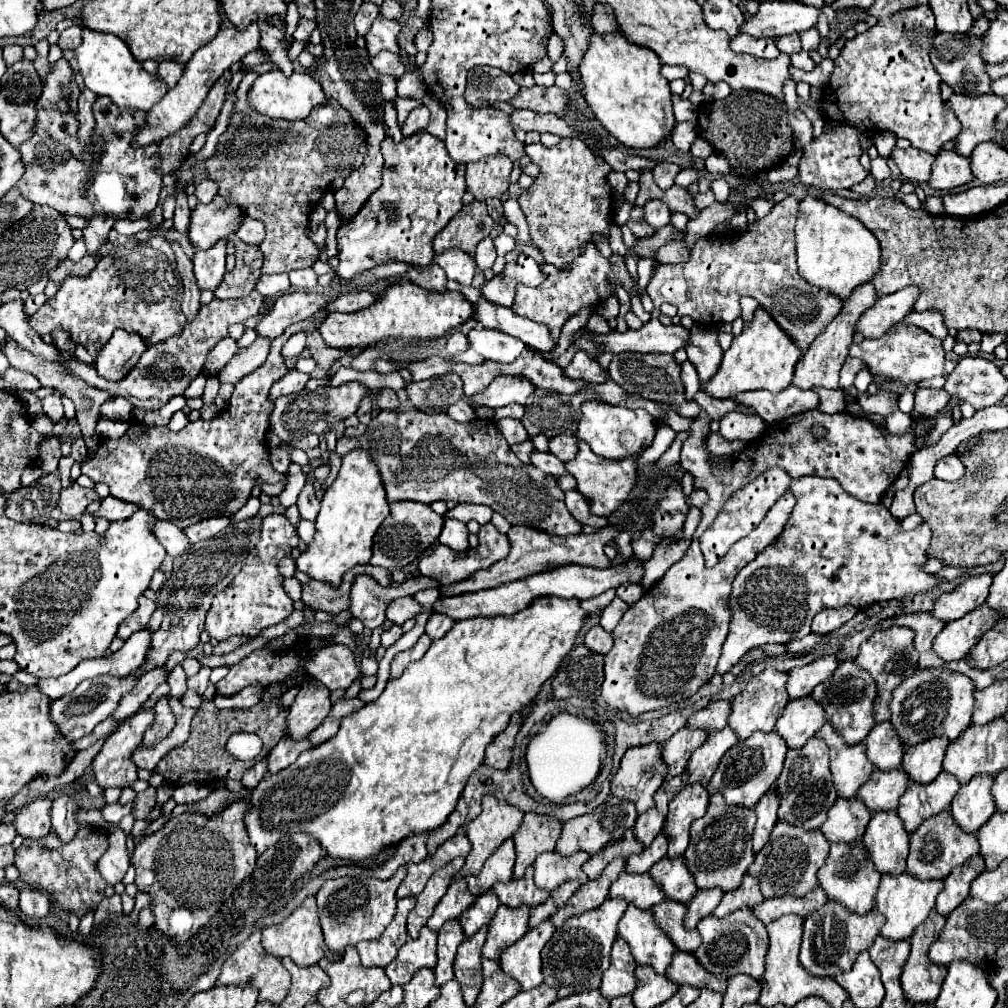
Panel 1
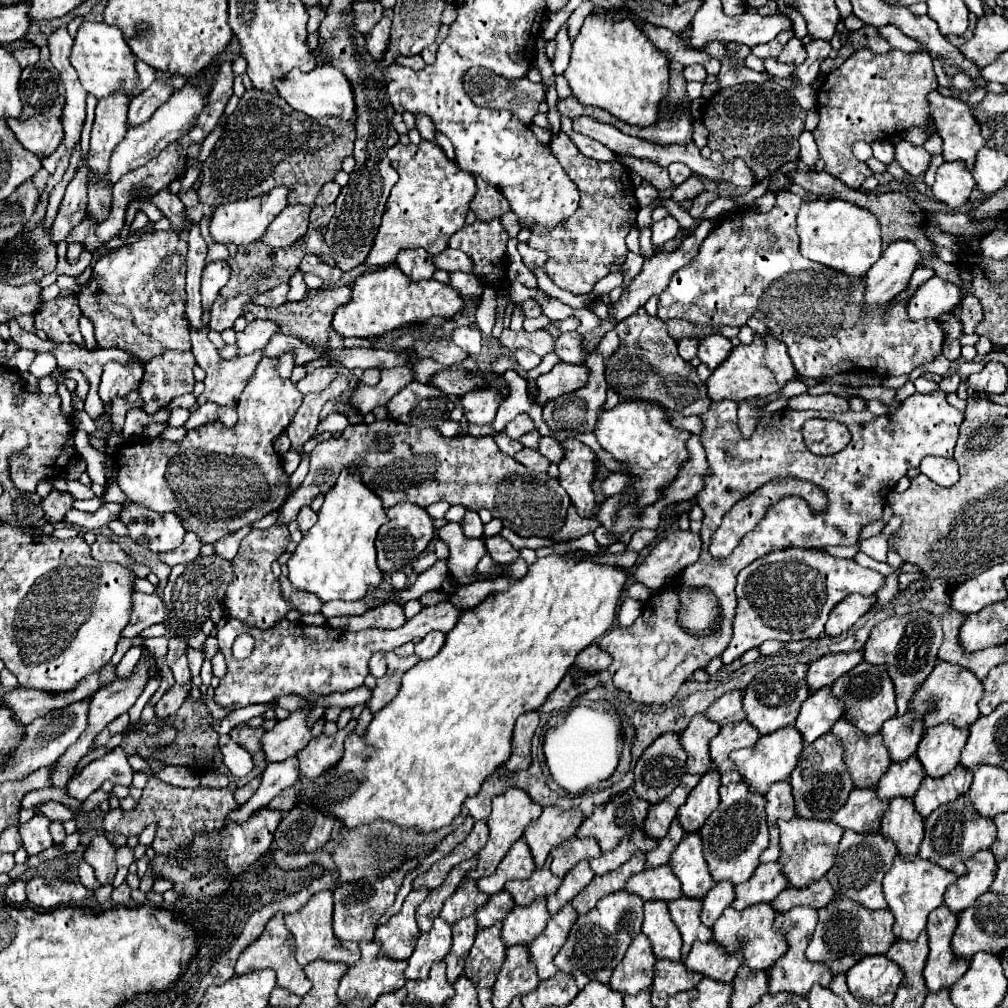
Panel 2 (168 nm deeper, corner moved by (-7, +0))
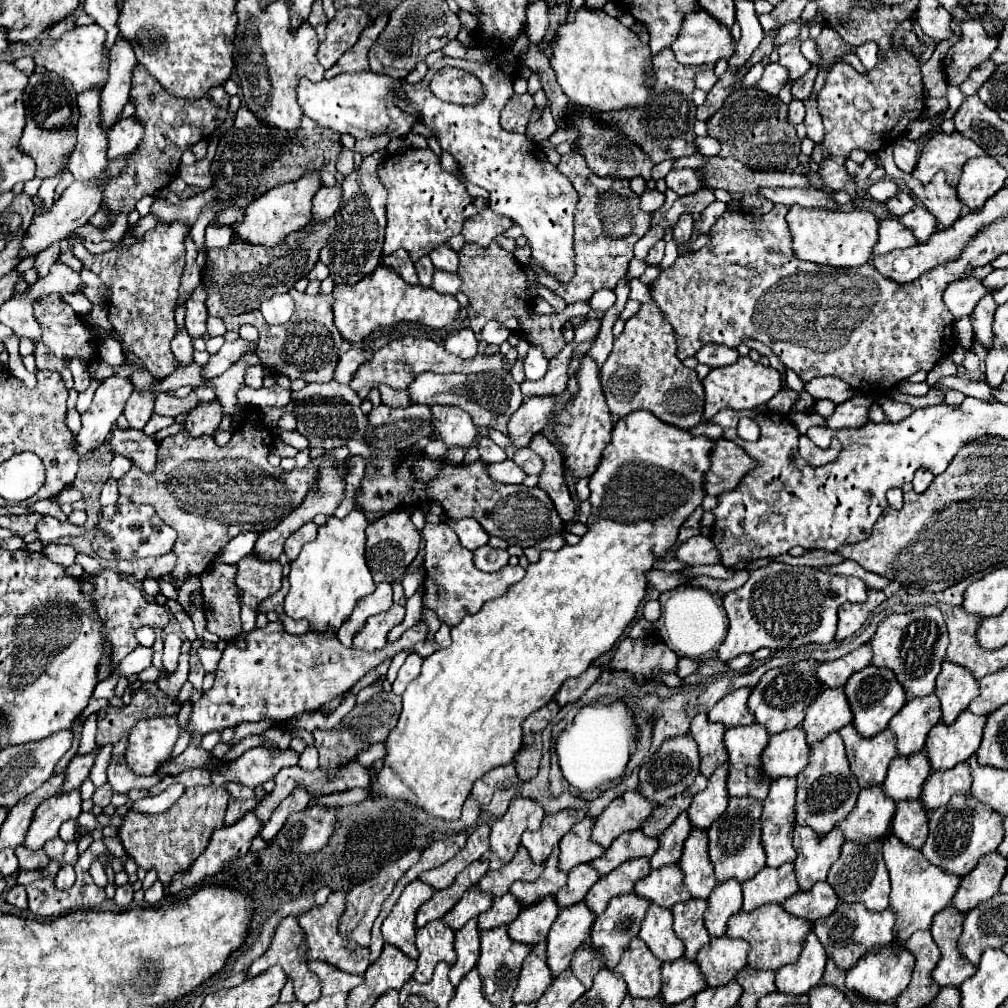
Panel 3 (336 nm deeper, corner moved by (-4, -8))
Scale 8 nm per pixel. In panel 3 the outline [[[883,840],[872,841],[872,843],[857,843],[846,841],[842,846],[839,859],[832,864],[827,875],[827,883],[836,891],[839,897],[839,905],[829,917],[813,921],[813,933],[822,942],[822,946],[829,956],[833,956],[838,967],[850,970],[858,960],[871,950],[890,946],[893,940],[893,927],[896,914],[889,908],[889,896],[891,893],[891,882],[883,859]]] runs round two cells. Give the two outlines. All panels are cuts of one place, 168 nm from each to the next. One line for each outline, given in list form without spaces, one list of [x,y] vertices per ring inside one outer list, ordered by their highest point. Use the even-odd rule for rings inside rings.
[[[883,840],[872,843],[846,841],[839,859],[832,864],[827,875],[827,883],[838,894],[839,902],[863,903],[870,911],[883,911],[889,908],[891,882],[883,859]]]
[[[839,902],[829,917],[813,921],[813,933],[822,942],[829,956],[833,956],[838,967],[850,970],[858,960],[871,950],[890,946],[896,914],[893,909],[870,911],[863,903]]]

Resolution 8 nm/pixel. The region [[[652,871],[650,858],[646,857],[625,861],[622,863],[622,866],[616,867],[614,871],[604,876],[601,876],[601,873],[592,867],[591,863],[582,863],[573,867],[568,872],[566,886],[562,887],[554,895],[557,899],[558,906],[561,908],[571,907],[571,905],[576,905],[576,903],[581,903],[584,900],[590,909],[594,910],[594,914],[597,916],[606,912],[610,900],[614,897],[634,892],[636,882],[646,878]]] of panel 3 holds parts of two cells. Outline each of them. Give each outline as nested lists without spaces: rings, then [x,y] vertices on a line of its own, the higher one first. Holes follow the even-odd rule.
[[[650,858],[625,861],[608,875],[600,876],[583,900],[596,916],[605,913],[611,899],[634,892],[636,882],[646,878],[652,871]]]
[[[582,863],[573,867],[568,872],[566,886],[554,894],[558,906],[565,908],[581,903],[588,891],[590,891],[590,888],[600,879],[600,876],[601,873],[592,867],[591,863]]]

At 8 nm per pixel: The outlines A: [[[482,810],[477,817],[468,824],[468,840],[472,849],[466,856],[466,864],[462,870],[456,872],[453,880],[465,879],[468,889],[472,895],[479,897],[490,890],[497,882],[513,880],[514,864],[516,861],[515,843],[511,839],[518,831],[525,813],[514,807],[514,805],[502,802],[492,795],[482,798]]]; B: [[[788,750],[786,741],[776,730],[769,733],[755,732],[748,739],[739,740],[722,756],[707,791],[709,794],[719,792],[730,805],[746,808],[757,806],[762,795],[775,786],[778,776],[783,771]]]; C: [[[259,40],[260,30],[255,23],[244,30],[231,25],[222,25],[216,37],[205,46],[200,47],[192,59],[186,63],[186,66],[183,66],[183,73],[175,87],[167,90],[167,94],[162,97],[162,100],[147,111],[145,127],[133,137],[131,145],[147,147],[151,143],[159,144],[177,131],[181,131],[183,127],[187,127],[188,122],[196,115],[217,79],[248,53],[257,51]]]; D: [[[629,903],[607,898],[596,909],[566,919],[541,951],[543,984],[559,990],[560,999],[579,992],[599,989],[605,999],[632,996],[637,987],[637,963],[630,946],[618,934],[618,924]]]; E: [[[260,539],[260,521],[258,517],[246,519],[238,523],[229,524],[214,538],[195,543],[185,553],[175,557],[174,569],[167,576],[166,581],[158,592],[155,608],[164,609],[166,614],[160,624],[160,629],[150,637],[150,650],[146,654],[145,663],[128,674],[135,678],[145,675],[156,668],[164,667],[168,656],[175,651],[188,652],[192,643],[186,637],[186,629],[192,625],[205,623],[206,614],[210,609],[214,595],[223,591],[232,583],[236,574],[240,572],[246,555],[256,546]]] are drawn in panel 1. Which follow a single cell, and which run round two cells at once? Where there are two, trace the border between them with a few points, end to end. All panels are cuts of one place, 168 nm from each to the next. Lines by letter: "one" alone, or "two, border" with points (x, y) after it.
A: two, border (510, 838), (506, 838), (485, 859), (476, 874), (464, 878)
B: one
C: one
D: two, border (619, 936), (612, 943), (609, 964), (601, 976), (599, 988)
E: one

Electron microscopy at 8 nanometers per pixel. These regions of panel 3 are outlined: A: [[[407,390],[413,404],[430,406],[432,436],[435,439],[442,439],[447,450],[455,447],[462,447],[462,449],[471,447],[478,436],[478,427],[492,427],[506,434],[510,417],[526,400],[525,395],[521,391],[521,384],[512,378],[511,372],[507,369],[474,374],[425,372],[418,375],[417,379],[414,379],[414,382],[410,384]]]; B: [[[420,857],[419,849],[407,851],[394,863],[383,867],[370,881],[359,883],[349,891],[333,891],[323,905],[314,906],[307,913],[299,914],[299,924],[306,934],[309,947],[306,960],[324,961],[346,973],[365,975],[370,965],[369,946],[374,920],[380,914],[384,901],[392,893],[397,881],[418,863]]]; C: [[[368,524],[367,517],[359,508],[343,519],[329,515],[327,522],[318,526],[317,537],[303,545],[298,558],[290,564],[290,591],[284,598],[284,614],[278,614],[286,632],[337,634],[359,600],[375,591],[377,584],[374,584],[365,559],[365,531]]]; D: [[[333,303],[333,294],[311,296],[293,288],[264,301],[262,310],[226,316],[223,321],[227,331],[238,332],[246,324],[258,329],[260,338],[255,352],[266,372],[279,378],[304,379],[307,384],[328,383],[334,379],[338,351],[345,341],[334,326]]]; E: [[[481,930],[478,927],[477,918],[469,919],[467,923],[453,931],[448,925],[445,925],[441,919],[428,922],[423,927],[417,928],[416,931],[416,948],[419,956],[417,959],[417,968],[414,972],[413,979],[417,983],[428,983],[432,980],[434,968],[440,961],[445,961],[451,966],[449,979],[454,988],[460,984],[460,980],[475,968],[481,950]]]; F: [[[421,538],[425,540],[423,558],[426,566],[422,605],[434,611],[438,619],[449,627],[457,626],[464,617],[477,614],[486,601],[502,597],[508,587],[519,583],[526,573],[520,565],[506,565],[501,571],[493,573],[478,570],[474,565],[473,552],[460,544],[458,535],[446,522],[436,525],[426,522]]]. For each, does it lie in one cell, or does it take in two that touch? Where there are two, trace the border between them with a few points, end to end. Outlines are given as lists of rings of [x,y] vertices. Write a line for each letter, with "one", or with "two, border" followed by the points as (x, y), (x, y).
A: two, border (430, 406), (432, 404), (457, 405), (477, 427)
B: two, border (348, 891), (346, 893), (345, 909), (339, 918), (338, 930), (344, 937), (368, 947)
C: two, border (284, 614), (306, 621), (309, 631)
D: two, border (289, 293), (293, 311), (287, 321), (269, 324), (263, 318), (262, 310)
E: two, border (455, 932), (453, 945), (456, 958), (451, 966)
F: one

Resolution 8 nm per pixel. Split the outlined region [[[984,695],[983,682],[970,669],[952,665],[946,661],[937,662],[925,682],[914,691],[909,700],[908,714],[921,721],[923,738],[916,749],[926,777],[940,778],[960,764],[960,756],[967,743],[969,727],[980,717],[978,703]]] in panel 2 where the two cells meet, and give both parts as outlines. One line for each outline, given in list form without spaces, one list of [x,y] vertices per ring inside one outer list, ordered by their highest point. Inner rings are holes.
[[[940,661],[925,682],[914,691],[912,699],[909,700],[908,714],[911,714],[913,719],[921,721],[924,730],[942,725],[969,730],[971,724],[980,717],[978,703],[983,695],[983,682],[970,669]]]
[[[950,725],[930,727],[916,749],[926,777],[940,778],[960,764],[960,756],[967,743],[968,730],[958,730]]]

